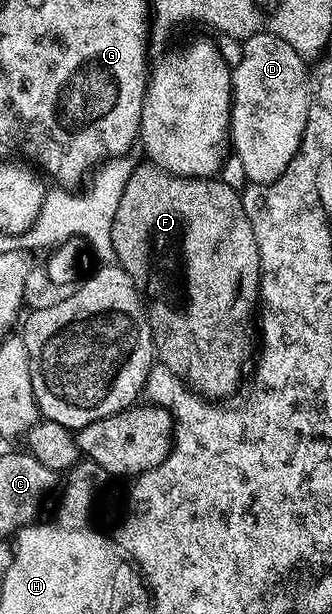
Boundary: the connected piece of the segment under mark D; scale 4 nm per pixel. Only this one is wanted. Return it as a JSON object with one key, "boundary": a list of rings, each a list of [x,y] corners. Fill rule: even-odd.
{"boundary":[[[262,29],[257,34],[241,43],[242,60],[232,65],[233,104],[229,114],[229,137],[232,154],[243,161],[243,173],[249,183],[273,183],[291,165],[295,153],[301,144],[301,138],[307,125],[309,97],[311,94],[311,75],[305,71],[306,60],[291,49],[272,30]]]}

